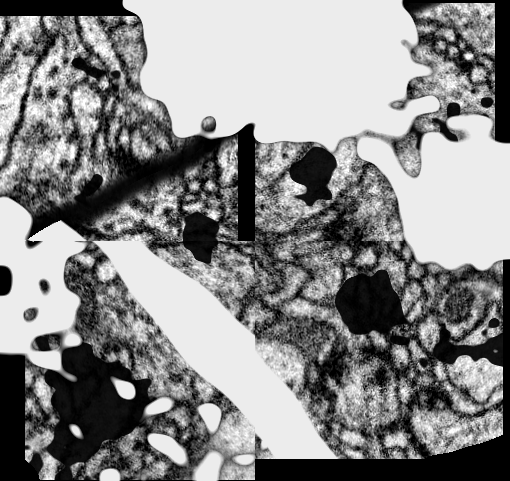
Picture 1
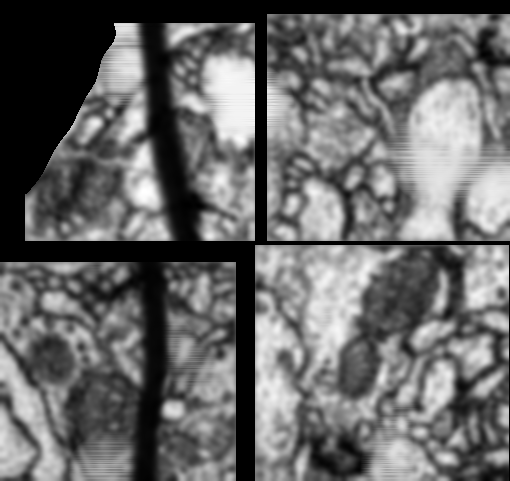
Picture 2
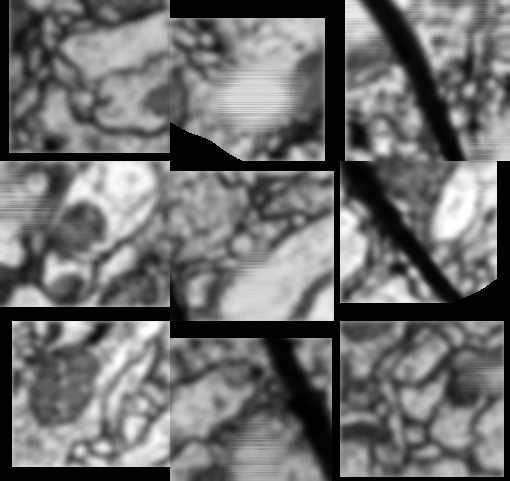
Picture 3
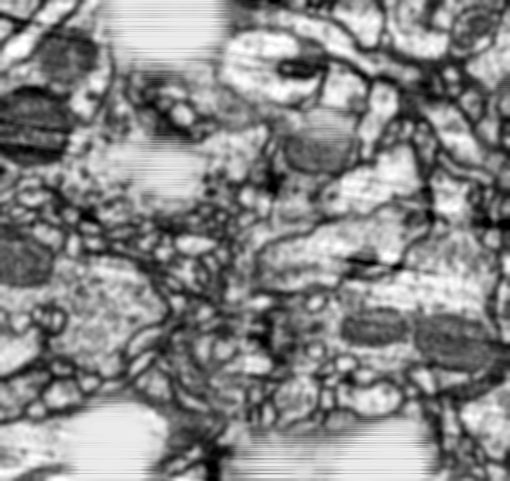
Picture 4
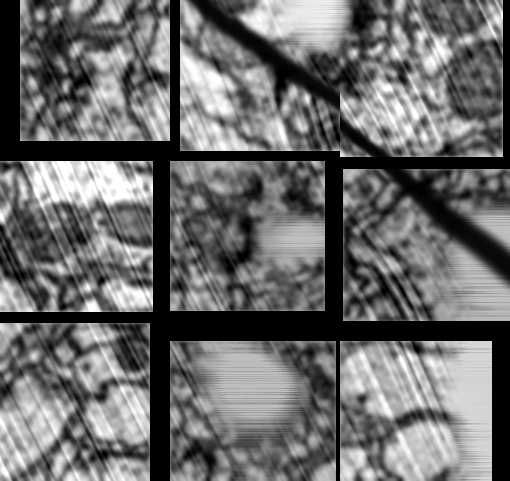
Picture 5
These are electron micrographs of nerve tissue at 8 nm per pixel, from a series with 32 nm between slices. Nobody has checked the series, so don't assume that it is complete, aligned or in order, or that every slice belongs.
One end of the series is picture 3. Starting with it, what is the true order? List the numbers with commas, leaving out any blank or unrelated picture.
3, 5, 4, 2, 1

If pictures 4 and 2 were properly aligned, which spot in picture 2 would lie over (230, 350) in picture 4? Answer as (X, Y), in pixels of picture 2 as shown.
(348, 41)

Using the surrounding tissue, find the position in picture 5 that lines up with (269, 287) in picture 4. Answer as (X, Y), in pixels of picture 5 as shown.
(244, 193)

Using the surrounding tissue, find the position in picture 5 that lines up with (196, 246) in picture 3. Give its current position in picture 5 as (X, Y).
(409, 282)

